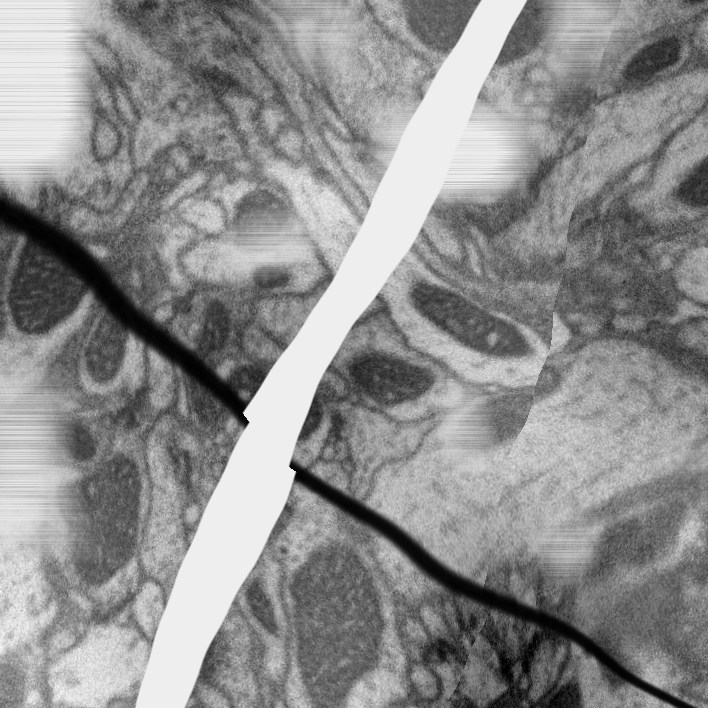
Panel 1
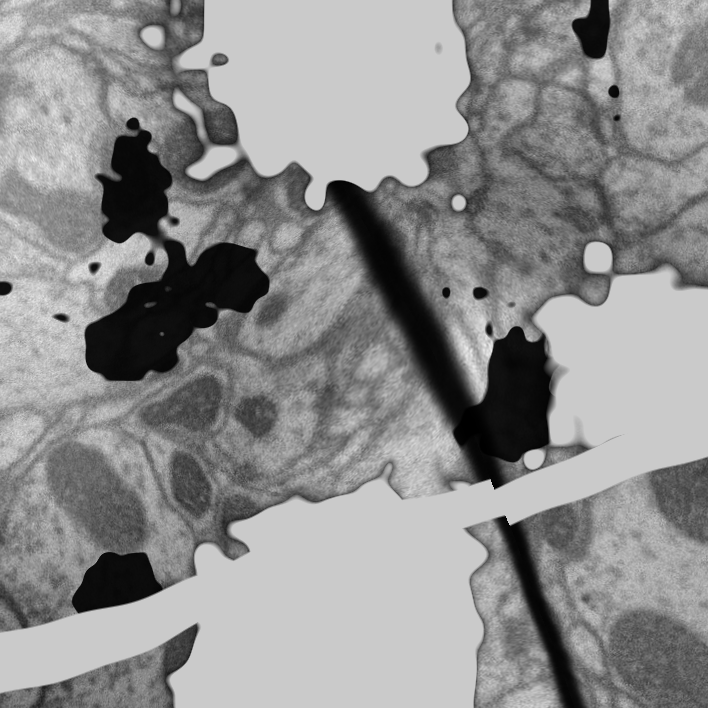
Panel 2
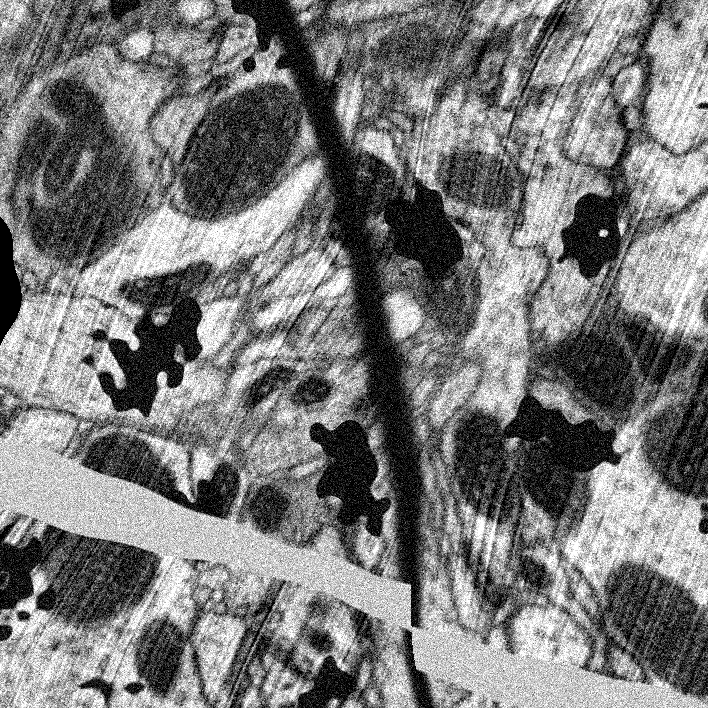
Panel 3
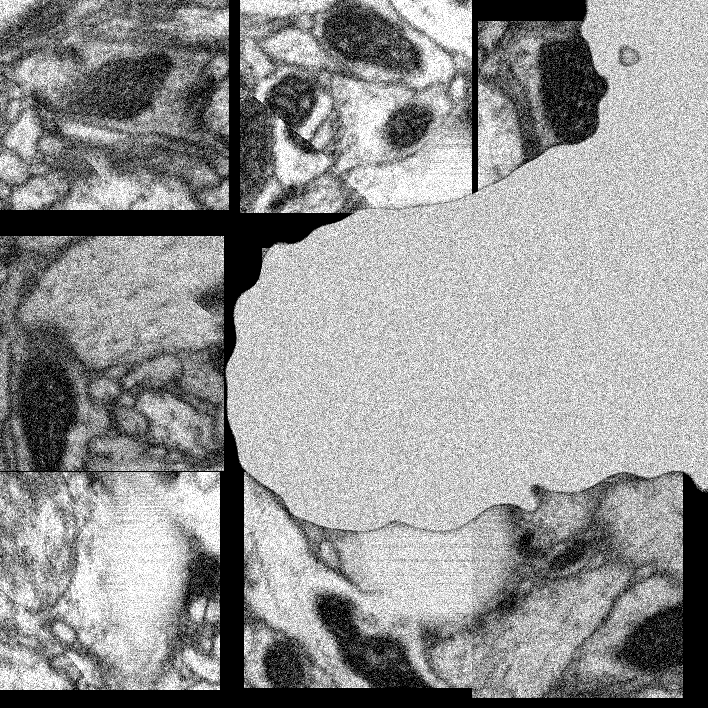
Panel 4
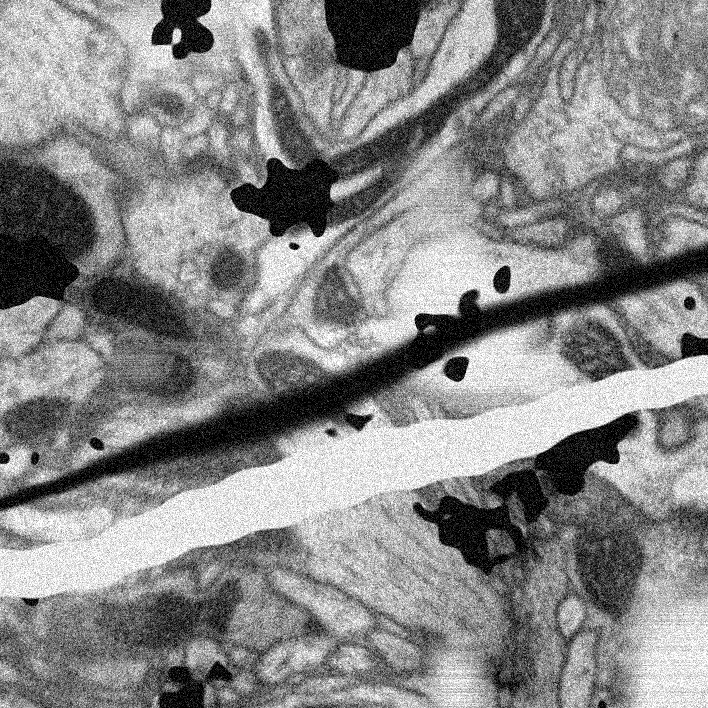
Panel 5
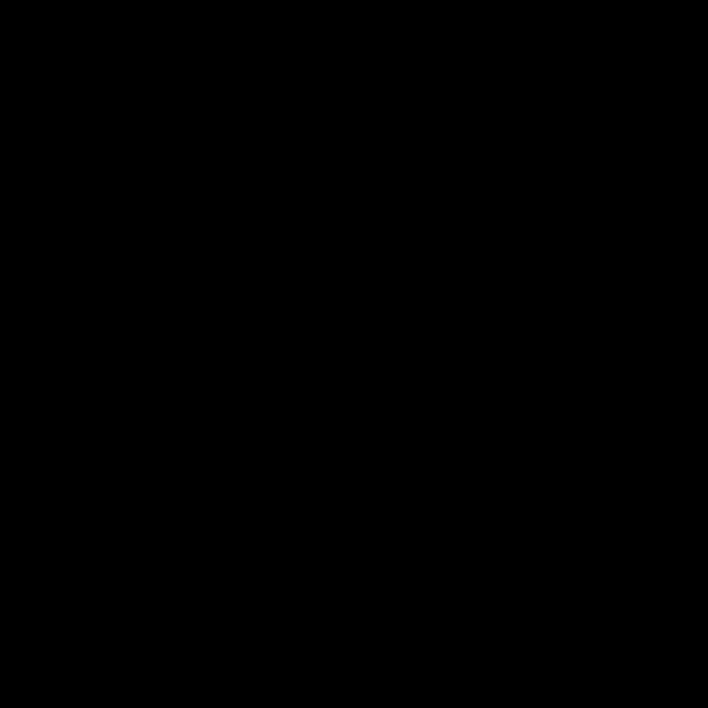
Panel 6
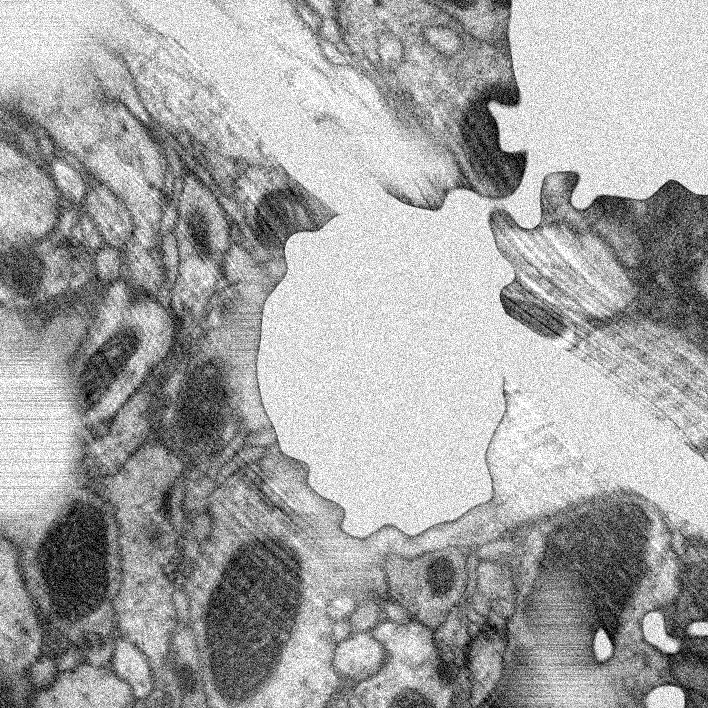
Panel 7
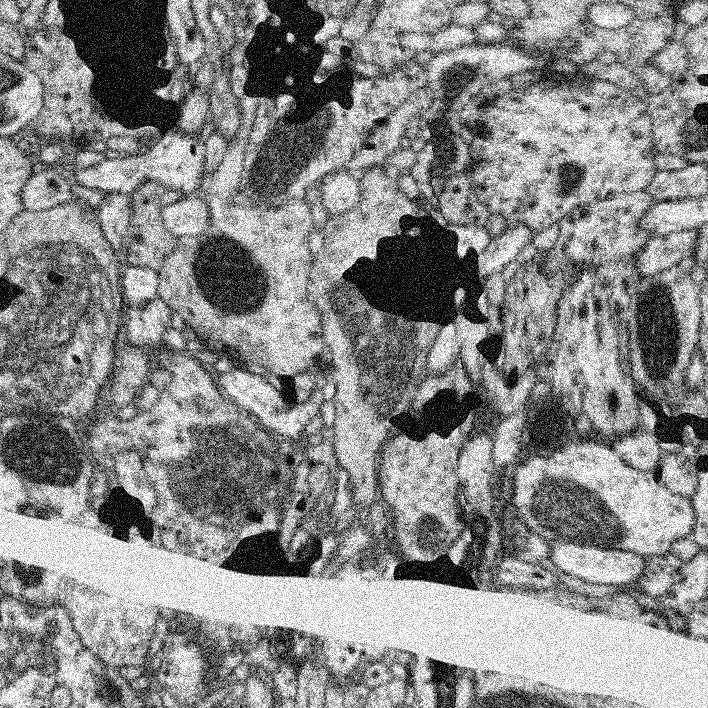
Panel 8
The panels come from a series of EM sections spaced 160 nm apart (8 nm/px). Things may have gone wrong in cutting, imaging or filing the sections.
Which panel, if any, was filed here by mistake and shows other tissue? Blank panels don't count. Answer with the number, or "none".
8

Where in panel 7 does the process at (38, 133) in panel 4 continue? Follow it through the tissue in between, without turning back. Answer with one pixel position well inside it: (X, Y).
(497, 581)

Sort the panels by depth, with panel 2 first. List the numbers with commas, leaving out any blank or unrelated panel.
2, 3, 7, 1, 4, 5

